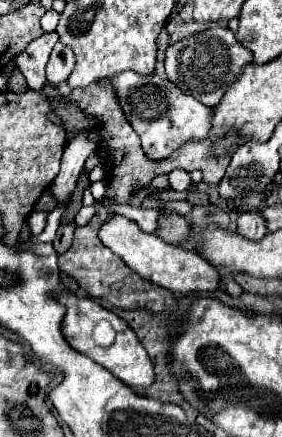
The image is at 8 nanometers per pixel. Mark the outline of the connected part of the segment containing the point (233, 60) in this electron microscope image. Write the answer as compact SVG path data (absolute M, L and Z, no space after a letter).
M214 26L198 36L194 34L176 44L170 44L164 64L170 82L174 82L184 94L192 94L202 104L214 108L214 104L222 100L226 88L240 78L244 66L252 64L252 52L236 40L230 28Z

